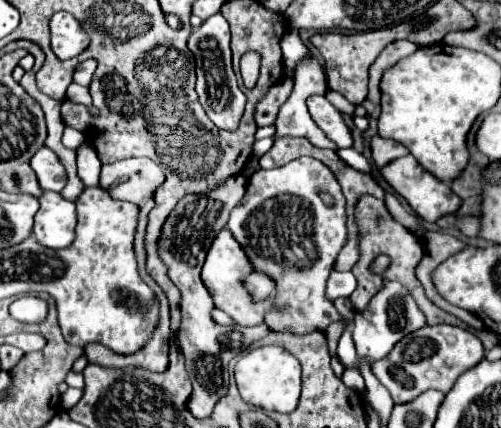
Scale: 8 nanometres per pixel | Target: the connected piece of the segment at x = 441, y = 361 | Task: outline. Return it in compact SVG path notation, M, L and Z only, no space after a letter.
M426 325L406 335L406 339L398 341L386 359L374 361L372 373L390 391L394 403L408 403L428 389L448 393L456 383L456 379L464 371L478 365L482 359L484 359L484 347L474 333L460 329L456 325L434 325L434 327Z

